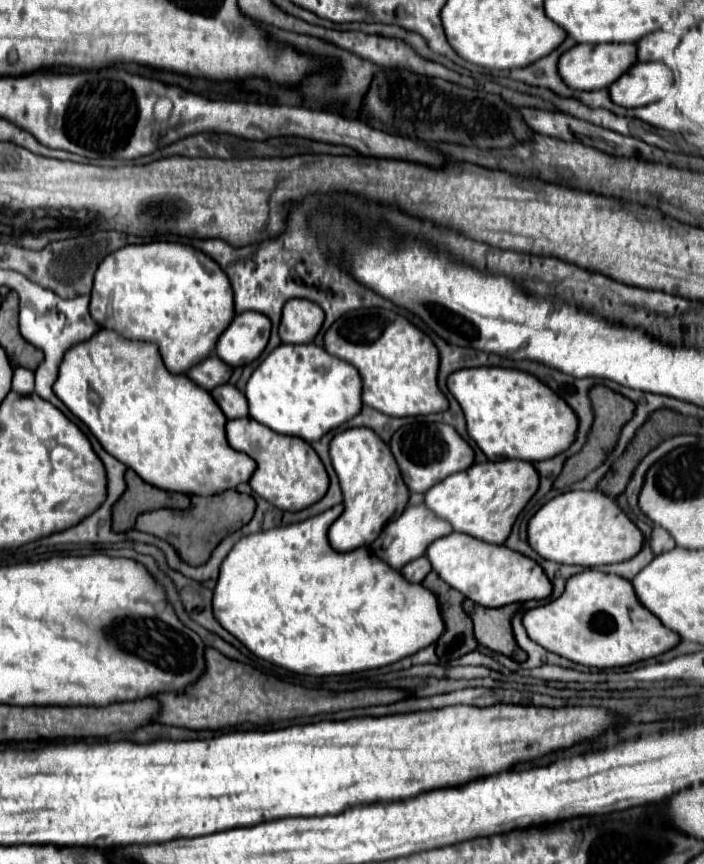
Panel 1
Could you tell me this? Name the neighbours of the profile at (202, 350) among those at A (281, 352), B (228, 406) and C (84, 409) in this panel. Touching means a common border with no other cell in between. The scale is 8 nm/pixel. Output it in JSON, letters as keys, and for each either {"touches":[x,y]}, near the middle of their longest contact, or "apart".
{"A":"apart","B":"apart","C":{"touches":[145,342]}}

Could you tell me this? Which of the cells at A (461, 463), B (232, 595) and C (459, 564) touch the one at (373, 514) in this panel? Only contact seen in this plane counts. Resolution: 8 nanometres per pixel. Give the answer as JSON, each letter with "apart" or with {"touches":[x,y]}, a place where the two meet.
{"A":{"touches":[398,468]},"B":{"touches":[328,540]},"C":"apart"}

